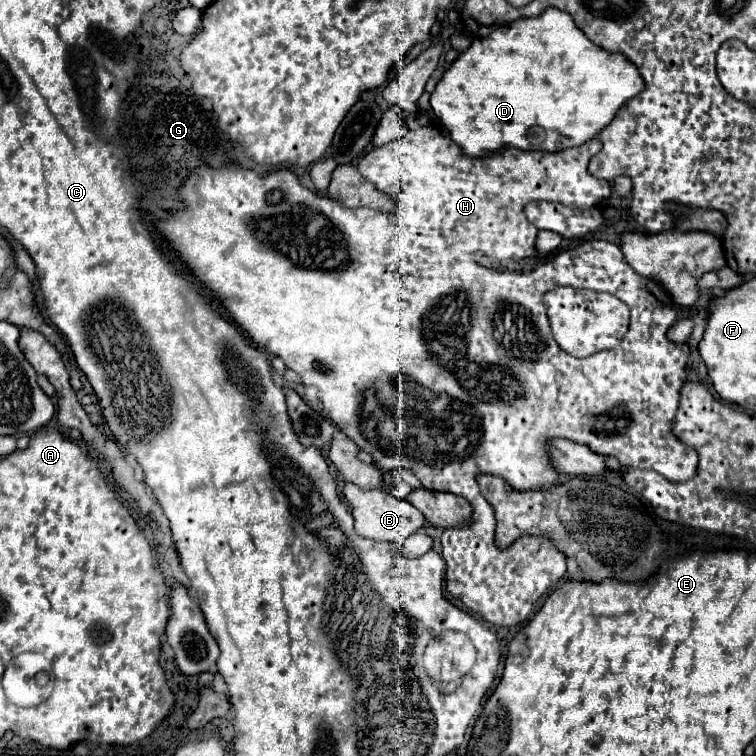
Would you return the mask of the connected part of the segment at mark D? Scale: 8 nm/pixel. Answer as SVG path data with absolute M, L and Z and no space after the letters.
M550 7L540 17L518 19L498 27L488 37L474 39L436 83L430 105L464 153L482 157L506 147L524 151L560 151L584 145L640 91L644 91L642 77L624 55L602 51L574 25L568 13Z

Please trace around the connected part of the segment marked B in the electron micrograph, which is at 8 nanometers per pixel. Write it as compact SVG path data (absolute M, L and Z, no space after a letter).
M352 483L344 485L344 497L348 499L354 519L356 519L356 533L368 539L376 541L392 541L392 543L404 543L412 533L416 533L424 523L424 515L406 499L394 497L388 489L374 489L374 491L364 491Z

